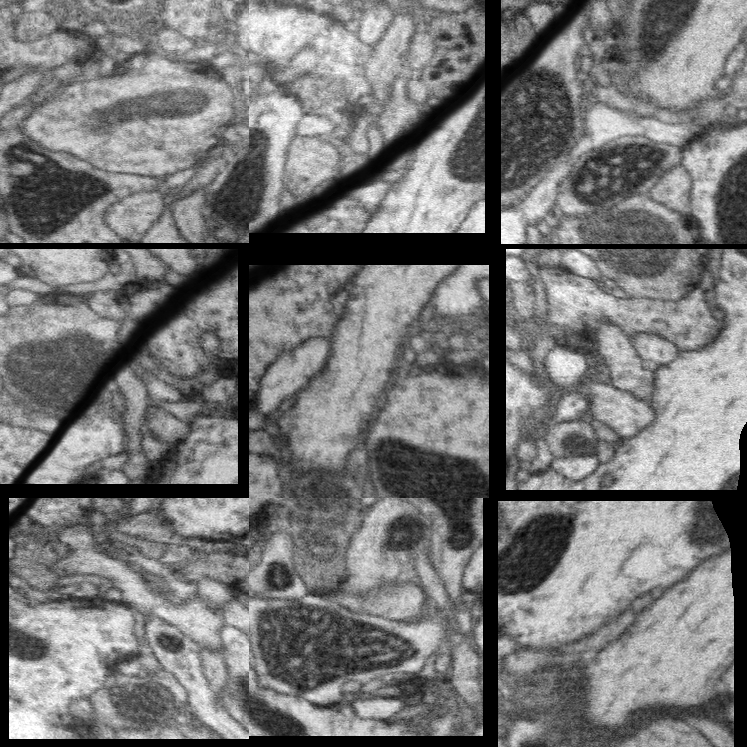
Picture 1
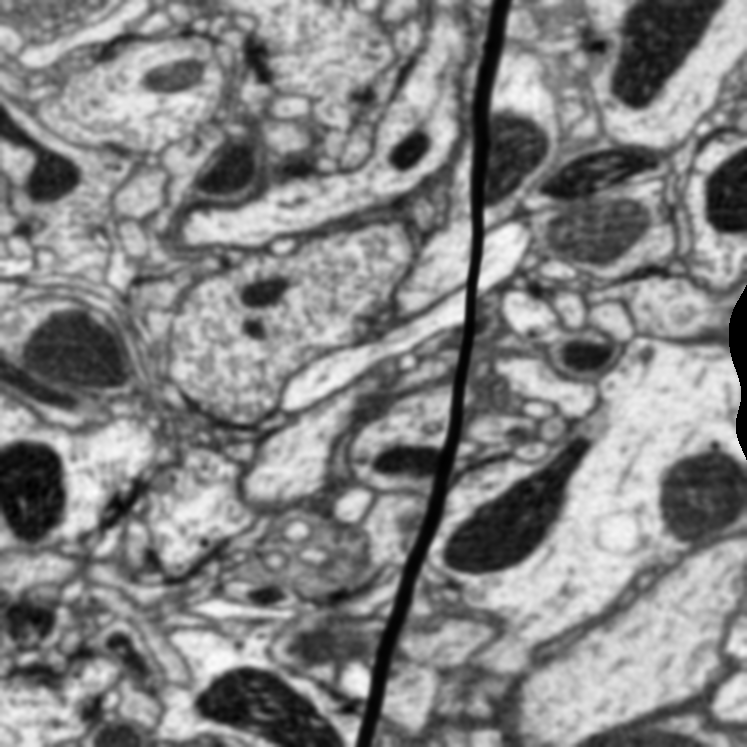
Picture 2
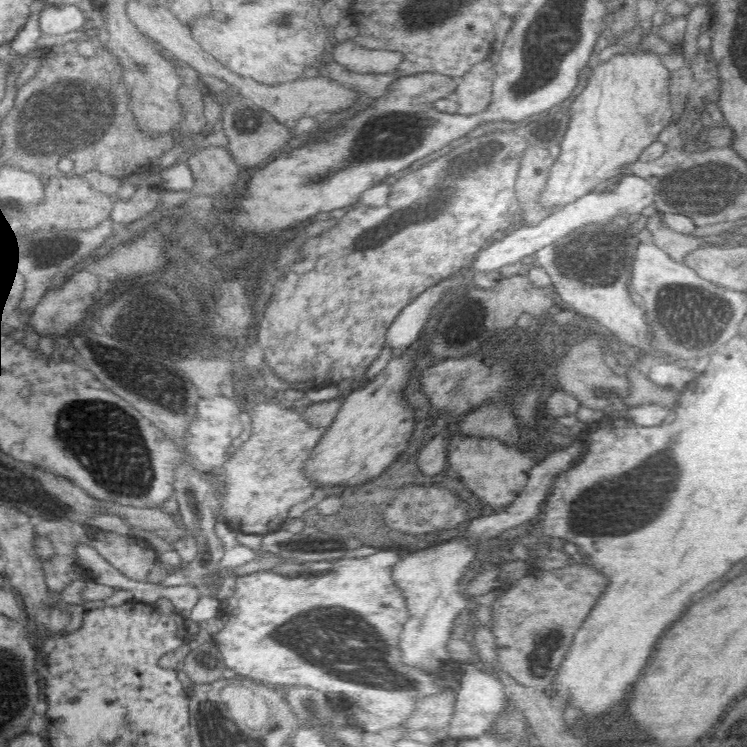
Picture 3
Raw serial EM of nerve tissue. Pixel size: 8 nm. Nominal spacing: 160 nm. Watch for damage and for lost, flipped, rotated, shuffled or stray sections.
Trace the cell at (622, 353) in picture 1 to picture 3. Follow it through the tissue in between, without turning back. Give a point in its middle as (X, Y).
(678, 246)

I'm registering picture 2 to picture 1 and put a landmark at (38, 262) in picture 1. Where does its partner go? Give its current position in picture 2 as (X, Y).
(43, 258)

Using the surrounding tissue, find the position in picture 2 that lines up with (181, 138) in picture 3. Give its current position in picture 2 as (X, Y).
(81, 195)

